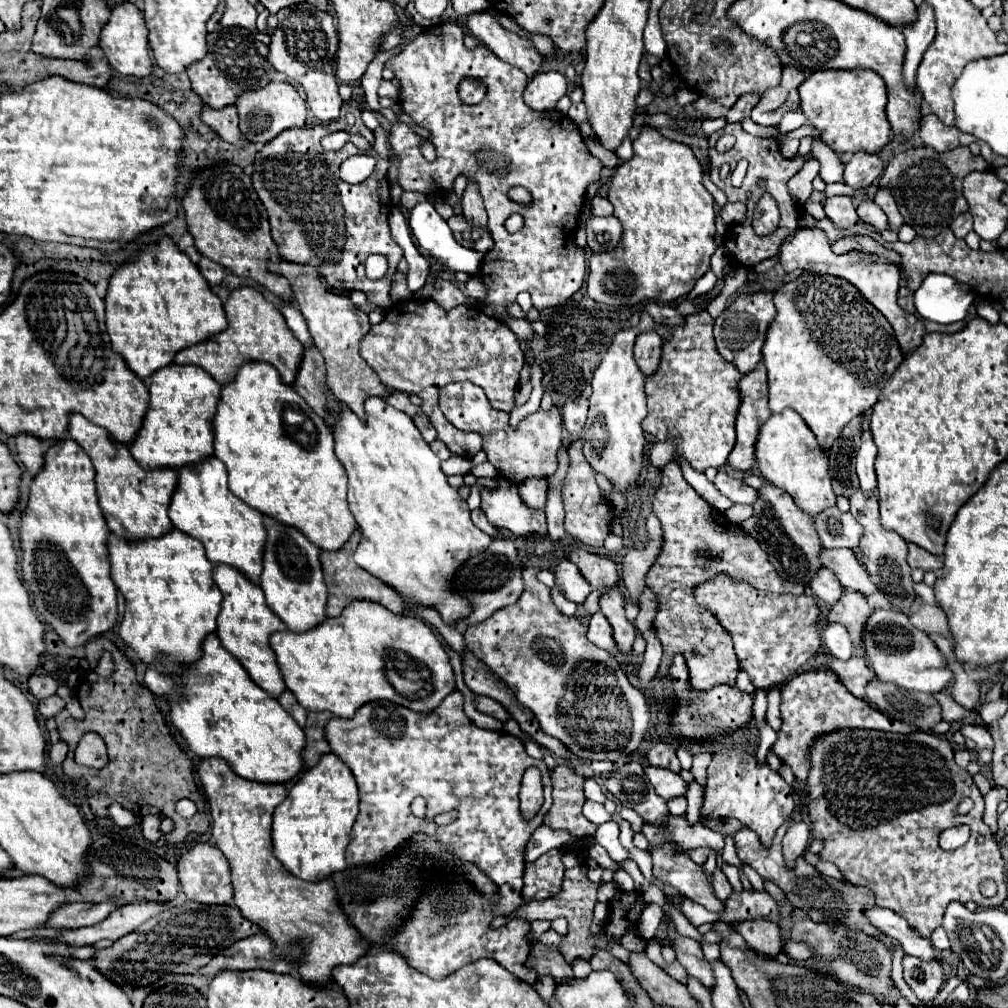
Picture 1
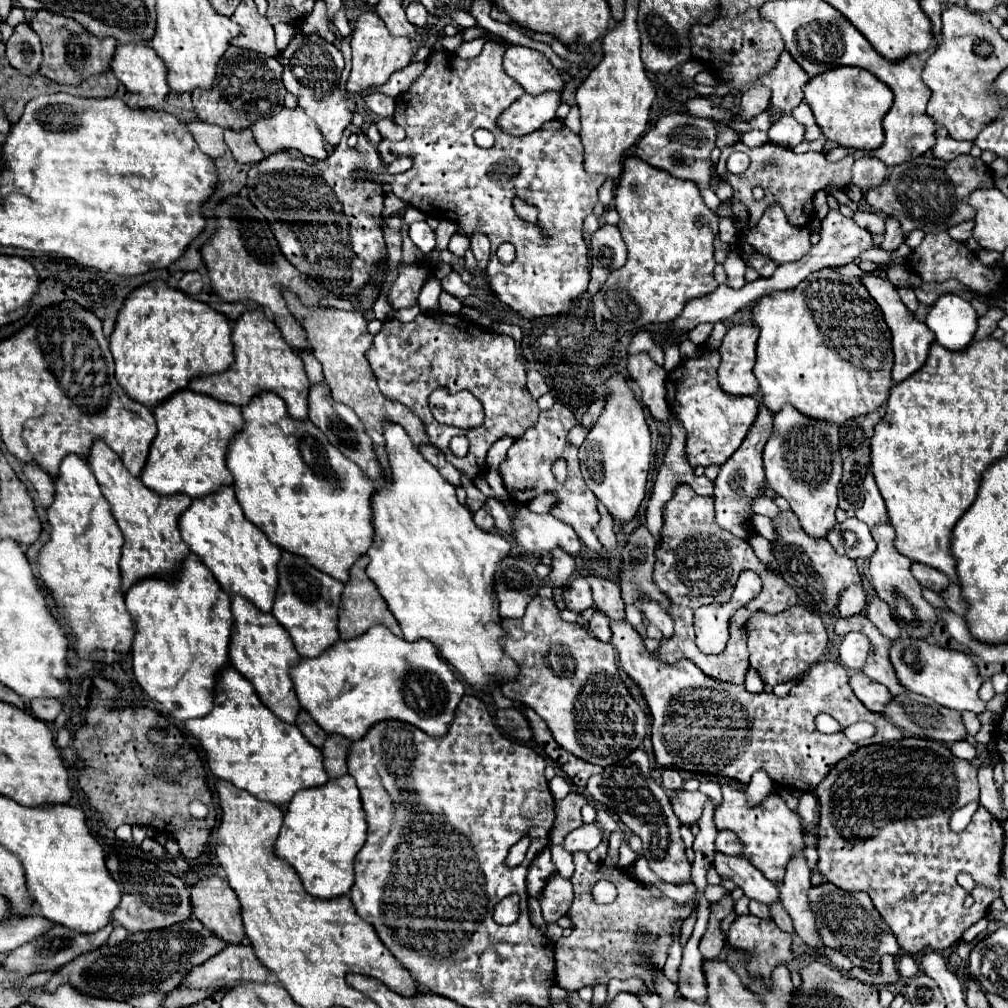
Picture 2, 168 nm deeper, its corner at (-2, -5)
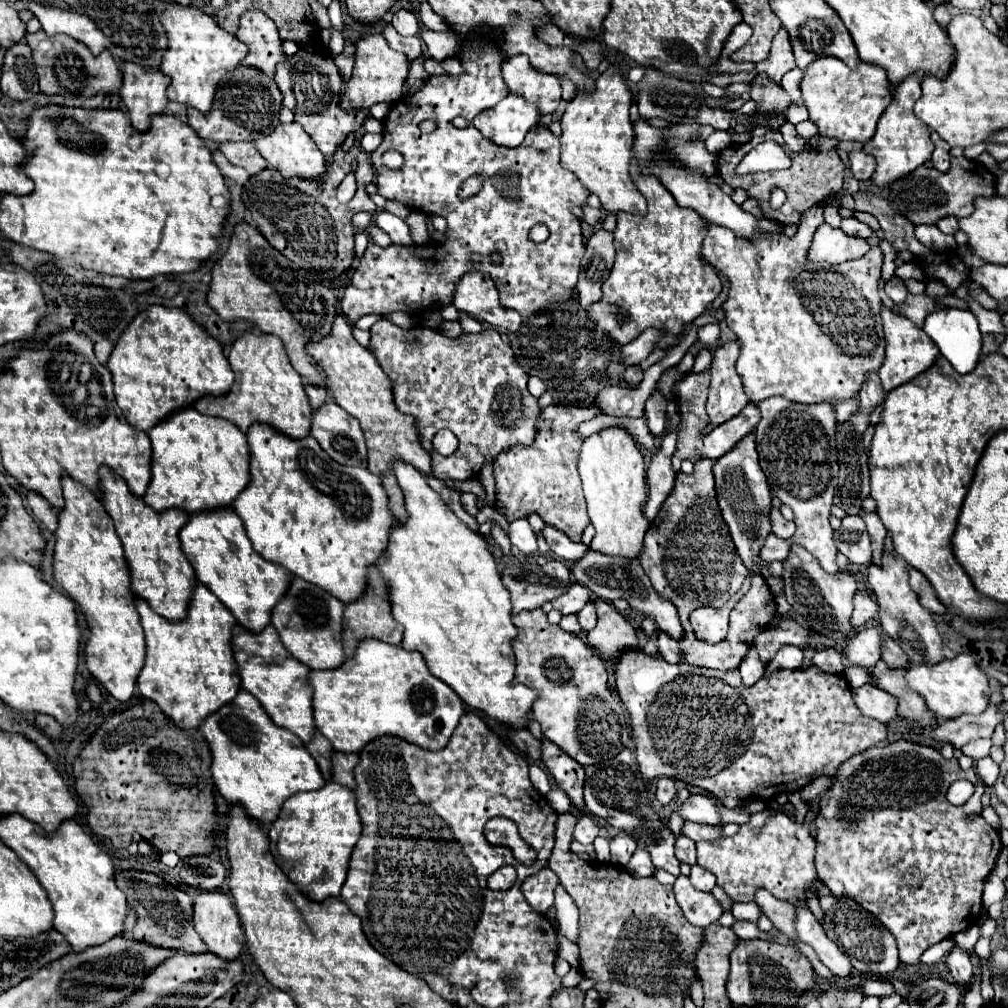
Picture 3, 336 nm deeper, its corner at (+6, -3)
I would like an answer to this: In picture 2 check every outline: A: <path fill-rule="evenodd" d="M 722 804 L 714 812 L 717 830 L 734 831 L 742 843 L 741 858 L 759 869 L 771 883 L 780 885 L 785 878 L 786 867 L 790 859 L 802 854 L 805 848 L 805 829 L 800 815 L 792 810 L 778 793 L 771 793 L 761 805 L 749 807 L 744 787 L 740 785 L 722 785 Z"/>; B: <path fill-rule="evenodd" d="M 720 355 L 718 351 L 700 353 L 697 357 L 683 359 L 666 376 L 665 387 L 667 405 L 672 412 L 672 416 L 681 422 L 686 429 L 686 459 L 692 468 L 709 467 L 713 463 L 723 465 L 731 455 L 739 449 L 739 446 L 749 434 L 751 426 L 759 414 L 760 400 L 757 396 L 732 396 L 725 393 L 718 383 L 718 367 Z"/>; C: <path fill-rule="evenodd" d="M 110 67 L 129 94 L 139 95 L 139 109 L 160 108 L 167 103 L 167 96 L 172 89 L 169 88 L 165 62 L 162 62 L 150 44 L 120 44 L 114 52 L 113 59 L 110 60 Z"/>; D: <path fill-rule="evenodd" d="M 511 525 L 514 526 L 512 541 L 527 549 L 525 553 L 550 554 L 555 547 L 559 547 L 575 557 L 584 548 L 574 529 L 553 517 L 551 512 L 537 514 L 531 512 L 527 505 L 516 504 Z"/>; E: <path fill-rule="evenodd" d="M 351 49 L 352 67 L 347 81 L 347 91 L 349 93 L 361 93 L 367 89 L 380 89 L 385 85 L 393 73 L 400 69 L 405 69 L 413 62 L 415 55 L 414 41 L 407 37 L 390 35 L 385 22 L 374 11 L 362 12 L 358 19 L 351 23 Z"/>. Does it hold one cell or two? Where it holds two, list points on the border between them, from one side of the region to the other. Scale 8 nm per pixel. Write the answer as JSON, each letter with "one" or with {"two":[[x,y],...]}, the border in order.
{"A":"one","B":"one","C":"one","D":"one","E":"one"}

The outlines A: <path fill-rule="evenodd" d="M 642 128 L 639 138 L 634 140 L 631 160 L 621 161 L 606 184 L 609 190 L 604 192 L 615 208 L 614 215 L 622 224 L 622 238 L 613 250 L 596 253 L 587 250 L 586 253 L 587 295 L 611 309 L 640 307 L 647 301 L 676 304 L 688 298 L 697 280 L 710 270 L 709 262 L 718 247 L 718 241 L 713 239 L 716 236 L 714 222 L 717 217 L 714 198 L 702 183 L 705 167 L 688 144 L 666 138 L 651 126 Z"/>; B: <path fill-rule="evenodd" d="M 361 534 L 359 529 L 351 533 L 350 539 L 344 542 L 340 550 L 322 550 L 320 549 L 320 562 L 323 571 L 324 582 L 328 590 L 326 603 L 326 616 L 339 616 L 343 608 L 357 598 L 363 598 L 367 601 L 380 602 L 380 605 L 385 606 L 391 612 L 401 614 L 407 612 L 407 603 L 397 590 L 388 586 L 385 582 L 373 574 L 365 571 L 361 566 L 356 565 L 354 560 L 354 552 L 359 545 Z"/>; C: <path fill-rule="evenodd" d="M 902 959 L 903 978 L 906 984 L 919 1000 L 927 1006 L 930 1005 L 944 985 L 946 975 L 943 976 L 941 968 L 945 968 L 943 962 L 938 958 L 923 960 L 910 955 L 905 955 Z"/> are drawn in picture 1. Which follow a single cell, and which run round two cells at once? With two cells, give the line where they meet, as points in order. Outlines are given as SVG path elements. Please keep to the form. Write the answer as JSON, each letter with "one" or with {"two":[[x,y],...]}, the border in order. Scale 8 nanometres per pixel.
{"A":"one","B":"one","C":"one"}

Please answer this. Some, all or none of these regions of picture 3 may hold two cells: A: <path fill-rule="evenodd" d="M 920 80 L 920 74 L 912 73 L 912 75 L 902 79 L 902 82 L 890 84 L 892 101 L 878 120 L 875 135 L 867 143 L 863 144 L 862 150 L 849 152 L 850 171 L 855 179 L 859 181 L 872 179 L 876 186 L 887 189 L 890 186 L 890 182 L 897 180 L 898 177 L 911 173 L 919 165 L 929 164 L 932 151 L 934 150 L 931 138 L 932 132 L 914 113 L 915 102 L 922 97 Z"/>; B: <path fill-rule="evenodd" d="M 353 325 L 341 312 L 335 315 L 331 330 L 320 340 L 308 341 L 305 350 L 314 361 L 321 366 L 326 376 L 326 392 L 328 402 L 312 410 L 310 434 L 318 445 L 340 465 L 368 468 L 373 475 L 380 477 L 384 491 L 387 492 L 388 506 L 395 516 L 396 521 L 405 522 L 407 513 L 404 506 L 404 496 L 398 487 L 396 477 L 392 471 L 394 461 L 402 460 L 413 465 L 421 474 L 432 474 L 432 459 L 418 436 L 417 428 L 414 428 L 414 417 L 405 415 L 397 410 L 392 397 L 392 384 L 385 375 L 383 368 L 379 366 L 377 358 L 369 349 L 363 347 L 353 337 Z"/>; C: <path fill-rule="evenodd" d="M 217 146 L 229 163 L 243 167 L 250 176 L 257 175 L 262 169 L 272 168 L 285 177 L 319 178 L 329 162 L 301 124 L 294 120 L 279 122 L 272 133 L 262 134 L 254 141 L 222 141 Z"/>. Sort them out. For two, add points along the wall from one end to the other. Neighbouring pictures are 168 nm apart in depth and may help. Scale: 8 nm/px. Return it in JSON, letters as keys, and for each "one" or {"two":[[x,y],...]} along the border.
{"A":{"two":[[862,149],[875,162],[872,178]]},"B":{"two":[[329,399],[344,408],[358,421],[367,451],[367,467]]},"C":{"two":[[254,141],[254,147],[268,167]]}}

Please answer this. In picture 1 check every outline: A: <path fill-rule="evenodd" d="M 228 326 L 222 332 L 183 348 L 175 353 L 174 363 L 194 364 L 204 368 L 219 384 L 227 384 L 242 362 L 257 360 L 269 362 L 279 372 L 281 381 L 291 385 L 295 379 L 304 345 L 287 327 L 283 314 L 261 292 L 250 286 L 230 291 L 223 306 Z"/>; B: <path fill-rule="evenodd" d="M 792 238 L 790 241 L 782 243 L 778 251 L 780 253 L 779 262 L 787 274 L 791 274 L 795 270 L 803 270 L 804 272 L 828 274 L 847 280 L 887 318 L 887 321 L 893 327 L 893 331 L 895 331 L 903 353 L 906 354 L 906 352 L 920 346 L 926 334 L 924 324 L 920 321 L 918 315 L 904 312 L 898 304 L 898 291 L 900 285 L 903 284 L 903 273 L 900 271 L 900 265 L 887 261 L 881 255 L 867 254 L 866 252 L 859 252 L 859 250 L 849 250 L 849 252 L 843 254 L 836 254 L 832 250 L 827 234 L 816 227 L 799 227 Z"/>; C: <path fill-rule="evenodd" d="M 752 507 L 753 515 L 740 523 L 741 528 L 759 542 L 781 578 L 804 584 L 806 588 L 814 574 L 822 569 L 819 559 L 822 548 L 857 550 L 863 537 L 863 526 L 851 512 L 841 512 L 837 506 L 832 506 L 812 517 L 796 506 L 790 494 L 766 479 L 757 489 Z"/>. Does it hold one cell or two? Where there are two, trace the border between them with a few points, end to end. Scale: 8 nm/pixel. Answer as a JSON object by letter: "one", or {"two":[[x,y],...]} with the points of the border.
{"A":"one","B":"one","C":{"two":[[813,517],[813,527],[822,547]]}}

